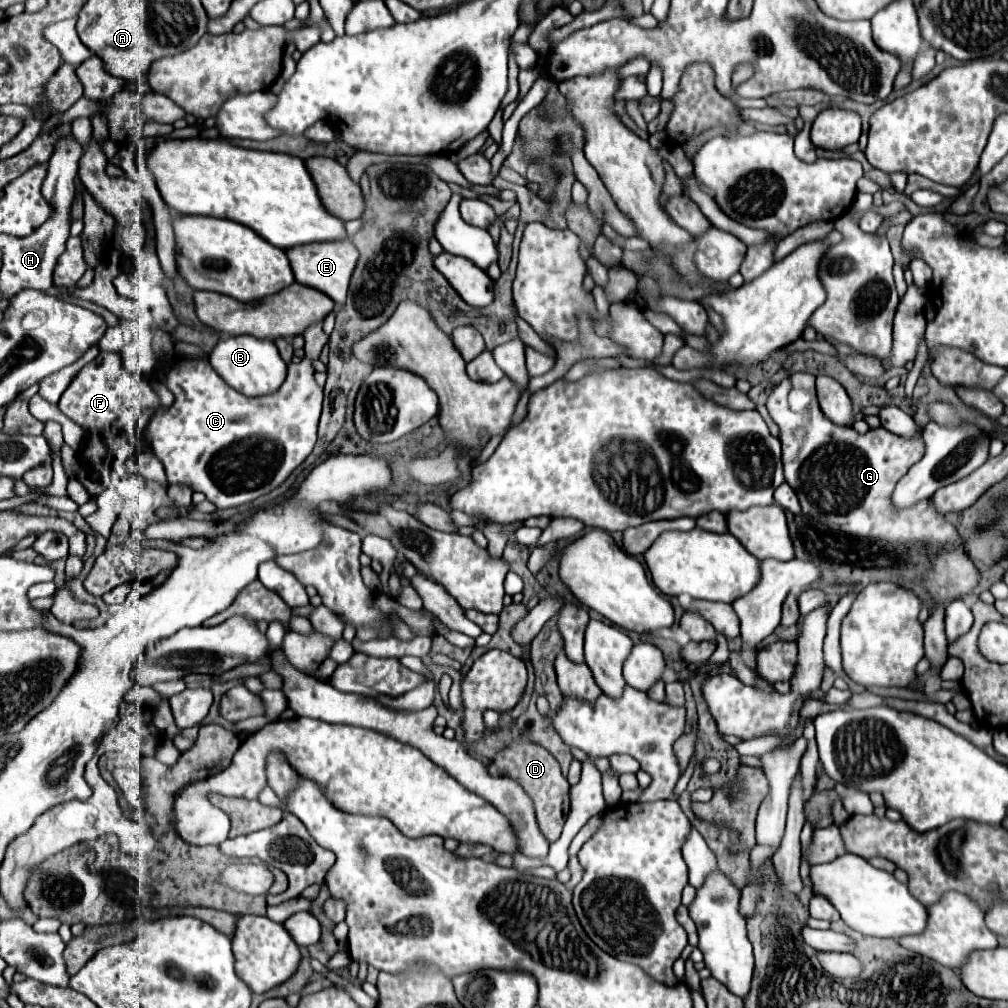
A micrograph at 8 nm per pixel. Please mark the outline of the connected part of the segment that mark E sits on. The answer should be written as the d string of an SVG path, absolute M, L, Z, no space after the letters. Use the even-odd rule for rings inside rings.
M342 240L342 242L322 242L318 246L296 246L294 250L286 250L290 266L294 270L296 282L310 286L310 288L318 288L320 292L328 294L336 304L342 306L342 302L346 302L346 294L348 294L348 286L350 286L350 278L354 274L354 266L358 262L358 248L350 242L350 240Z

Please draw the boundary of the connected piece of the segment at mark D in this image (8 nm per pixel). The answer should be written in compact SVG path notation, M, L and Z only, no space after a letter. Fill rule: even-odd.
M514 740L510 746L502 748L494 756L494 760L488 764L488 772L492 776L506 776L516 780L534 802L538 828L544 834L544 838L548 838L550 844L560 838L562 826L566 822L566 814L570 812L570 784L562 776L560 764L546 748L542 748L532 740Z

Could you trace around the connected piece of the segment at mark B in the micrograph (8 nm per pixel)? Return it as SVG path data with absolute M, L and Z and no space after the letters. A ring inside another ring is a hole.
M230 336L220 338L208 356L212 368L228 382L234 390L246 396L262 396L278 390L286 378L286 362L280 358L278 348L272 340L258 340L254 336Z

